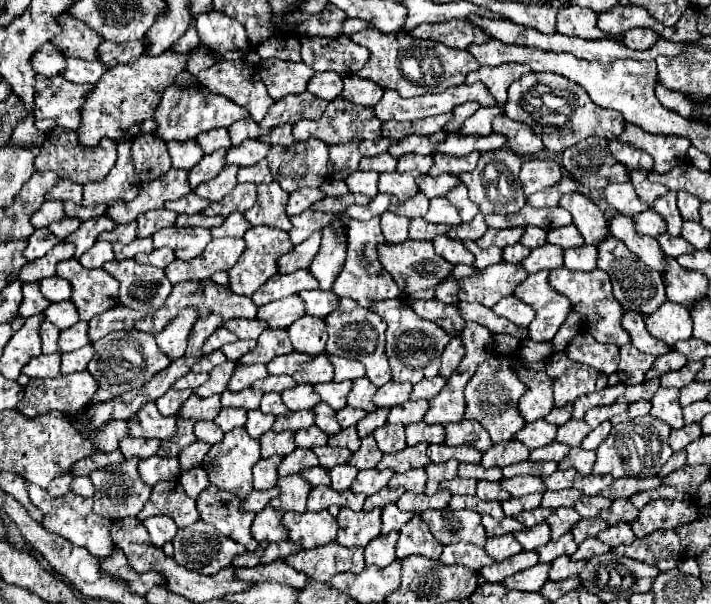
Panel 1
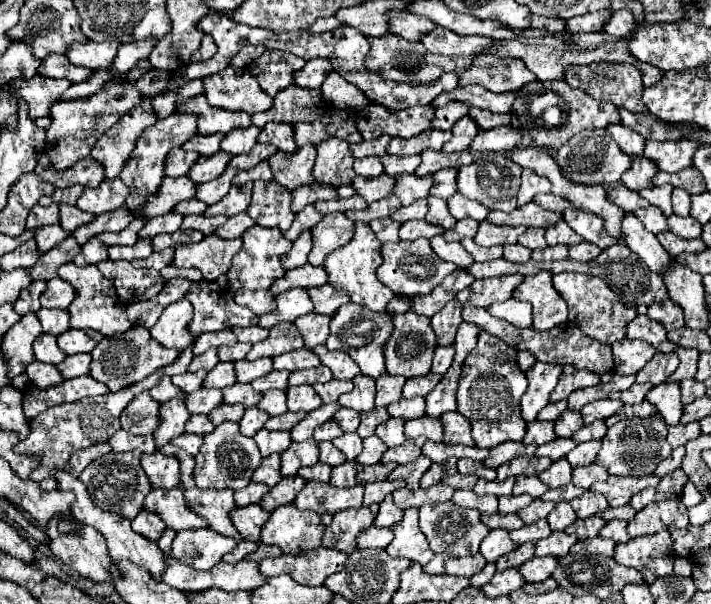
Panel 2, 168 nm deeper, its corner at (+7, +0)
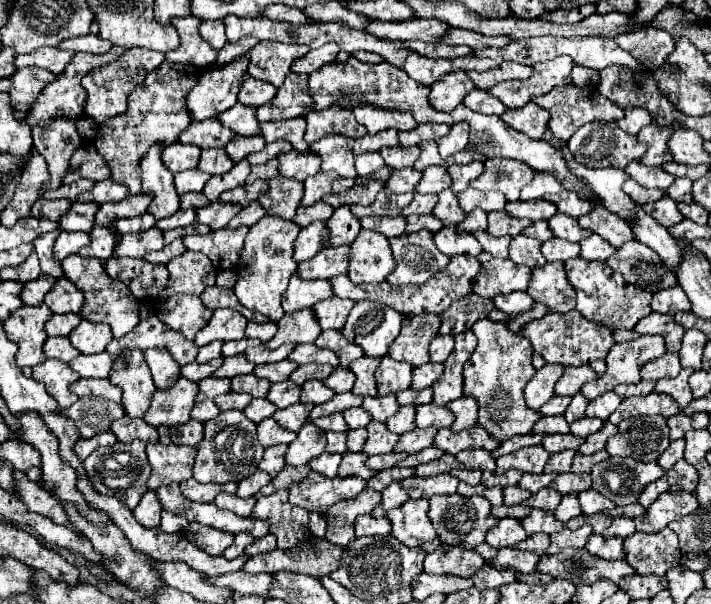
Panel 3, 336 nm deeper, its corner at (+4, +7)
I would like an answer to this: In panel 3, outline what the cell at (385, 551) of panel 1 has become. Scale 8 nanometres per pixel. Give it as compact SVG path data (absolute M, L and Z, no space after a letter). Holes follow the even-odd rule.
M360 516L354 522L356 536L388 536L392 530L392 524L388 518L374 518L374 516Z

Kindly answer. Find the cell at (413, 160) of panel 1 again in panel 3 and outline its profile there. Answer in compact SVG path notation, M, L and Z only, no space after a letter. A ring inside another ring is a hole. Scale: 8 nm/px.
M394 146L394 148L384 148L380 150L386 166L390 166L392 170L400 170L400 168L412 168L414 162L418 160L418 154L420 154L420 148L418 146L410 146L410 148L404 148L404 146Z

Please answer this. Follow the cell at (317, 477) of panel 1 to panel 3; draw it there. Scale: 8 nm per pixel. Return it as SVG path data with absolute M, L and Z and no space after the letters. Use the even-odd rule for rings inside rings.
M324 452L324 454L316 456L316 458L312 458L308 464L310 464L310 468L314 472L320 472L320 474L324 474L328 478L334 478L334 476L338 476L338 464L340 464L340 460L342 460L340 454Z

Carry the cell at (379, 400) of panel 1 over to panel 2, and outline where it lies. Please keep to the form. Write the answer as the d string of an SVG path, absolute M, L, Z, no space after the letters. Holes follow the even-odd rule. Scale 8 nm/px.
M383 373L377 379L377 397L375 407L387 407L389 403L395 403L401 399L401 389L405 385L405 377Z

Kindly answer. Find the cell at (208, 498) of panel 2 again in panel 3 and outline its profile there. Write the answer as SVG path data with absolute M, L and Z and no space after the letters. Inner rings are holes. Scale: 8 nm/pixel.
M194 478L184 480L184 482L180 484L182 494L184 494L188 500L194 500L194 502L200 502L200 504L212 504L212 500L214 500L220 492L236 492L236 488L238 488L236 482L228 482L228 484L200 484L200 482L196 482Z

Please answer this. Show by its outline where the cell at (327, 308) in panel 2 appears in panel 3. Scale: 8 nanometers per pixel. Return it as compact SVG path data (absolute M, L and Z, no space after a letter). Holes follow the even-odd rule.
M456 256L450 258L450 264L436 272L424 286L392 286L388 282L382 282L380 286L366 286L366 290L362 286L356 286L354 282L348 282L348 276L336 276L330 280L334 296L338 298L350 298L354 302L358 300L376 300L376 302L384 302L386 306L398 310L400 314L442 314L454 300L462 298L464 294L468 294L472 290L472 280L476 278L480 270L480 262L474 256Z

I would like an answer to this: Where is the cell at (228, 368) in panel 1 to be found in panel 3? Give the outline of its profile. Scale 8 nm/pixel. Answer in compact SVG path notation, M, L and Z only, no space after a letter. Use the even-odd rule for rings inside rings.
M238 354L238 356L224 358L224 364L212 376L214 378L234 378L238 374L250 374L252 370L254 366L244 358L244 354Z

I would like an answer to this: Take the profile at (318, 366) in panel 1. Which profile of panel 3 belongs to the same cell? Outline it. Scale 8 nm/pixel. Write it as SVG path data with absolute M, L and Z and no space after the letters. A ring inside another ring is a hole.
M304 364L304 366L298 366L292 374L290 374L290 380L298 386L302 386L306 380L324 380L328 378L328 374L332 374L332 366L328 364Z

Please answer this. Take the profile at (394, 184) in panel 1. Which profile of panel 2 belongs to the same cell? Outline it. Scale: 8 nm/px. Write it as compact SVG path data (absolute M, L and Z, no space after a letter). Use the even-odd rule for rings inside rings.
M401 175L397 177L395 195L401 199L403 205L411 205L417 199L427 199L431 185L433 185L433 175L425 175L425 177Z

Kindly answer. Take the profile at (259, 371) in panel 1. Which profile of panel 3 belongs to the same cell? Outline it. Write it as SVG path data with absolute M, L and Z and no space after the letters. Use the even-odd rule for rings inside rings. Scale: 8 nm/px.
M260 344L260 346L248 348L244 354L246 354L248 362L252 362L254 366L262 366L262 364L274 364L274 362L284 360L286 354L290 354L292 348L294 348L294 344L284 344L276 350L268 350L264 344Z

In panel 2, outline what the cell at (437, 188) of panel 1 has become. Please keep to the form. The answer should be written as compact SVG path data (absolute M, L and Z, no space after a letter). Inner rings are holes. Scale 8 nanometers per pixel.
M441 169L437 171L433 177L435 177L435 183L431 187L431 195L435 197L441 197L441 199L449 199L455 191L457 191L457 169Z

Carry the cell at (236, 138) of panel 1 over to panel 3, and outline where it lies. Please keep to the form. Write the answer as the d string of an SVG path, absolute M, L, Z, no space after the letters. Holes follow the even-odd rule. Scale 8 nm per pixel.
M256 134L256 136L234 136L232 142L228 142L226 152L234 162L240 162L242 158L246 158L252 152L258 152L264 148L264 136Z

